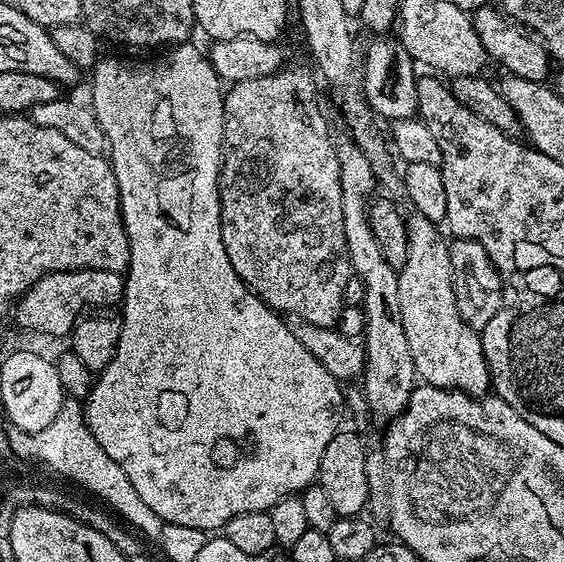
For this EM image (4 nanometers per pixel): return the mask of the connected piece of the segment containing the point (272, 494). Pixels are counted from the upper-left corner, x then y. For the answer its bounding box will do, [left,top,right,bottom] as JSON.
[84,41,343,533]

